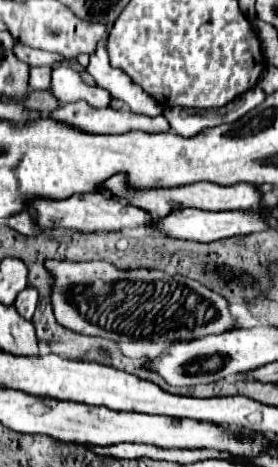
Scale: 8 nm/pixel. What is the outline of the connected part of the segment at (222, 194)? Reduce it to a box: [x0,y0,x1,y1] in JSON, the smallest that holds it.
[102,174,260,218]

